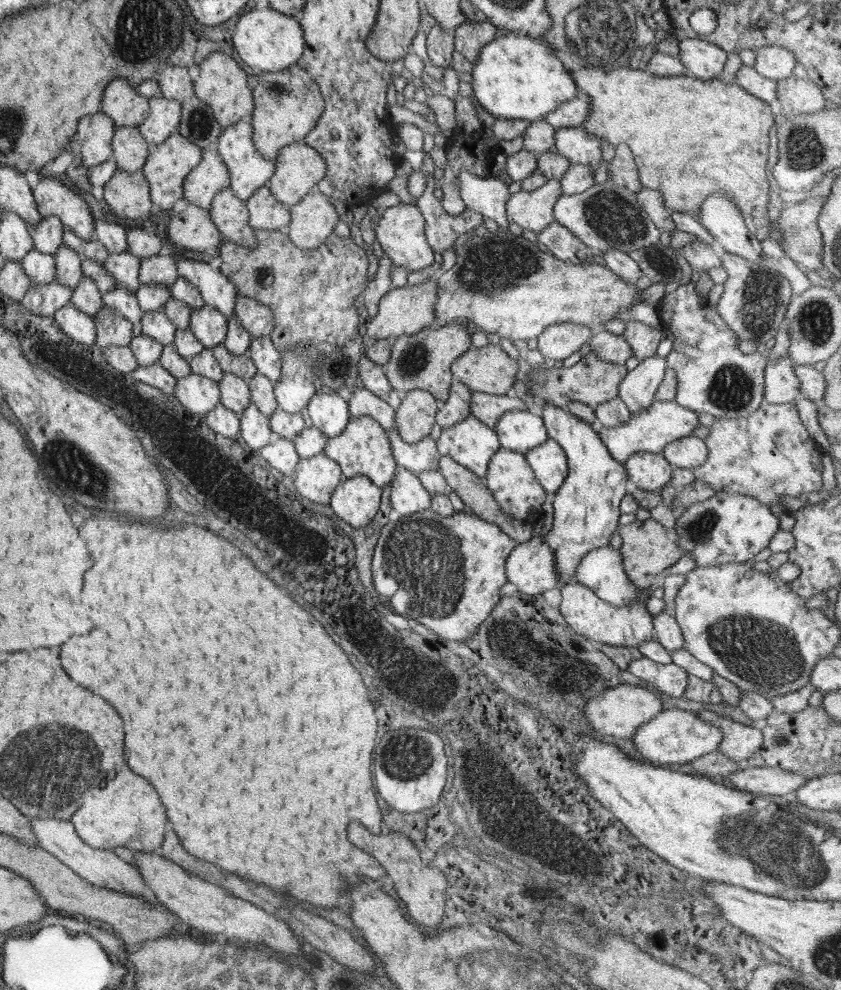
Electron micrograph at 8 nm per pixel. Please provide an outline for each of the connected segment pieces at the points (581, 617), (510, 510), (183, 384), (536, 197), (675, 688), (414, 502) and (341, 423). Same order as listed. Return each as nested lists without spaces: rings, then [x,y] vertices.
[[[578,582],[565,583],[560,585],[562,602],[558,608],[561,615],[564,616],[566,623],[570,624],[578,634],[582,634],[586,640],[592,640],[596,644],[604,644],[604,646],[620,646],[620,647],[638,647],[644,642],[655,640],[653,616],[648,613],[646,603],[640,599],[636,599],[631,605],[616,605],[610,604],[602,600],[593,590],[581,585]]]
[[[501,446],[490,459],[484,479],[502,512],[524,521],[530,514],[538,518],[538,514],[542,513],[542,504],[544,504],[548,492],[536,480],[532,467],[522,453]]]
[[[196,373],[177,379],[173,394],[188,411],[203,417],[220,403],[219,383]]]
[[[550,179],[538,190],[512,194],[506,204],[508,222],[519,224],[522,229],[540,233],[553,221],[553,206],[562,195],[561,182]]]
[[[642,657],[632,660],[628,671],[641,678],[646,684],[658,688],[667,698],[675,700],[685,696],[688,674],[684,668],[680,668],[676,664],[658,664]]]
[[[398,470],[390,485],[391,508],[402,517],[430,508],[432,496],[423,487],[418,475],[411,470]]]
[[[319,388],[307,408],[313,426],[319,428],[328,438],[338,436],[352,418],[347,400],[329,389]]]

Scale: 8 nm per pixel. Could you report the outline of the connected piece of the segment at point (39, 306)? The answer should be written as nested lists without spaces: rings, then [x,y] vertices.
[[[57,278],[49,283],[32,283],[31,290],[24,296],[22,304],[31,313],[40,314],[48,321],[52,320],[56,310],[71,303],[71,290],[66,288]]]

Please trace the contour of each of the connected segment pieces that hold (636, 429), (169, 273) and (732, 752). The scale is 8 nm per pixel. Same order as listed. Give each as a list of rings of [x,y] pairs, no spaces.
[[[654,401],[649,408],[640,414],[632,416],[627,423],[614,428],[596,427],[600,440],[604,442],[611,455],[622,464],[629,456],[637,452],[661,453],[667,444],[693,435],[698,421],[699,413],[683,407],[674,401]]]
[[[163,252],[141,260],[139,281],[142,285],[166,285],[171,290],[178,277],[175,259],[169,253]]]
[[[706,710],[696,712],[696,716],[700,716],[700,720],[708,721],[708,724],[716,725],[723,732],[723,741],[718,750],[732,760],[744,764],[748,758],[759,752],[763,743],[763,732],[753,725],[747,726]]]

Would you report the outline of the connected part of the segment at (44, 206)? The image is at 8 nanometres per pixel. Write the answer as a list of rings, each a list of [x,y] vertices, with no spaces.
[[[49,172],[44,173],[36,188],[31,188],[35,194],[36,204],[44,218],[58,216],[66,228],[74,231],[80,238],[86,240],[94,236],[94,220],[90,208],[76,192],[64,186],[62,180],[52,177]]]

